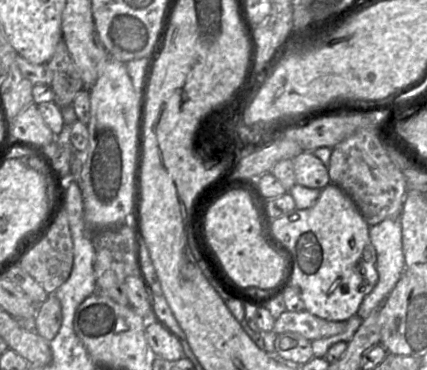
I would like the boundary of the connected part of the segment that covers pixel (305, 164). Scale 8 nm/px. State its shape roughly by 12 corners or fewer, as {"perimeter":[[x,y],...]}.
{"perimeter":[[313,152],[293,159],[296,184],[323,190],[328,168]]}

